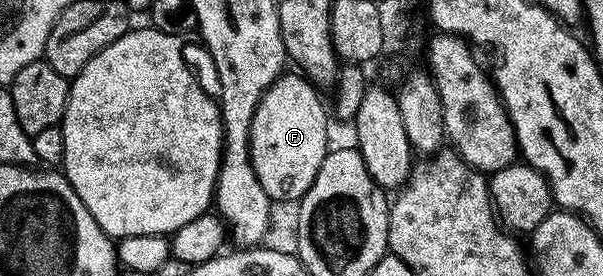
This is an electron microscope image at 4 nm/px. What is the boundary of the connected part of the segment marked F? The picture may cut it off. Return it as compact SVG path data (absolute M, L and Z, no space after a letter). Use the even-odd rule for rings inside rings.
M284 72L279 79L264 92L263 98L257 104L253 112L253 122L249 132L249 152L251 153L251 163L253 172L257 172L257 180L261 180L261 188L276 203L291 202L302 198L303 193L313 184L321 164L325 160L329 149L327 143L327 116L329 110L319 99L320 91L312 86L302 73Z

